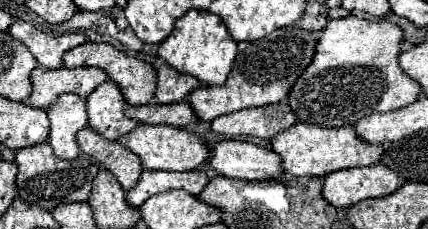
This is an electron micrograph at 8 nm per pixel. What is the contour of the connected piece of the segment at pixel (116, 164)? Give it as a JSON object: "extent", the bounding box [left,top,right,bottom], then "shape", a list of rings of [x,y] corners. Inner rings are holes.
{"extent":[79,126,143,190],"shape":[[[85,126],[79,132],[79,146],[87,156],[107,166],[107,170],[117,176],[125,190],[131,190],[139,182],[139,176],[143,172],[141,158],[129,148],[121,146],[117,140],[107,140],[99,136],[91,126]]]}

